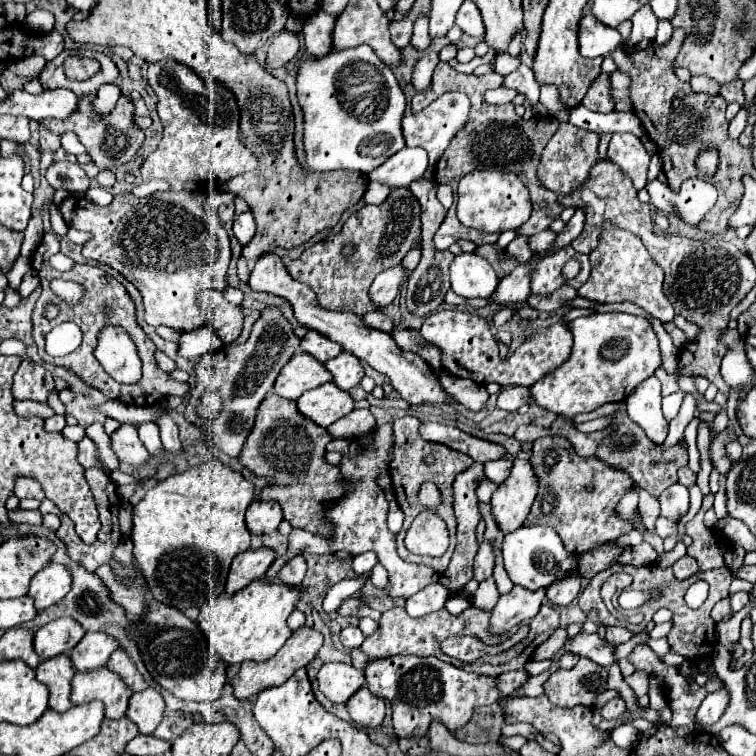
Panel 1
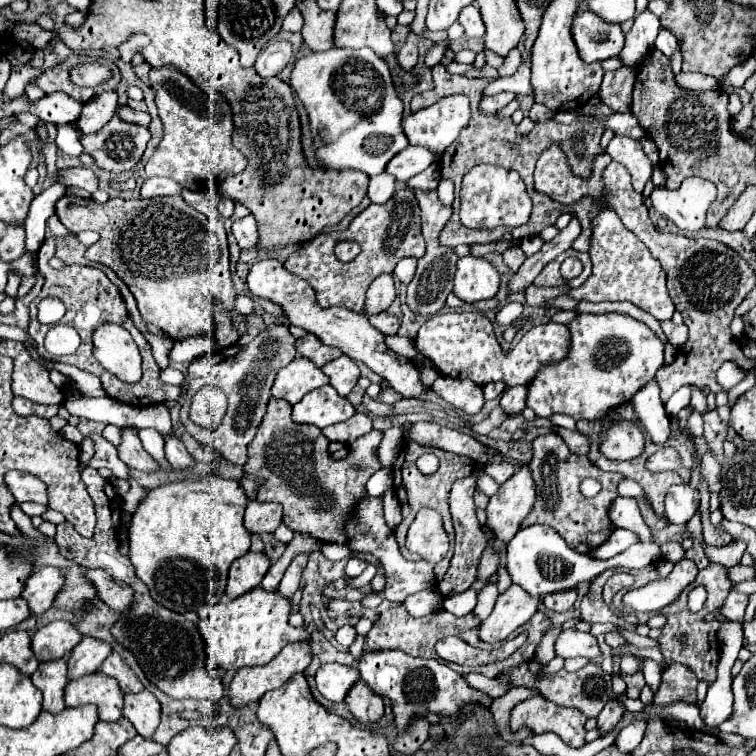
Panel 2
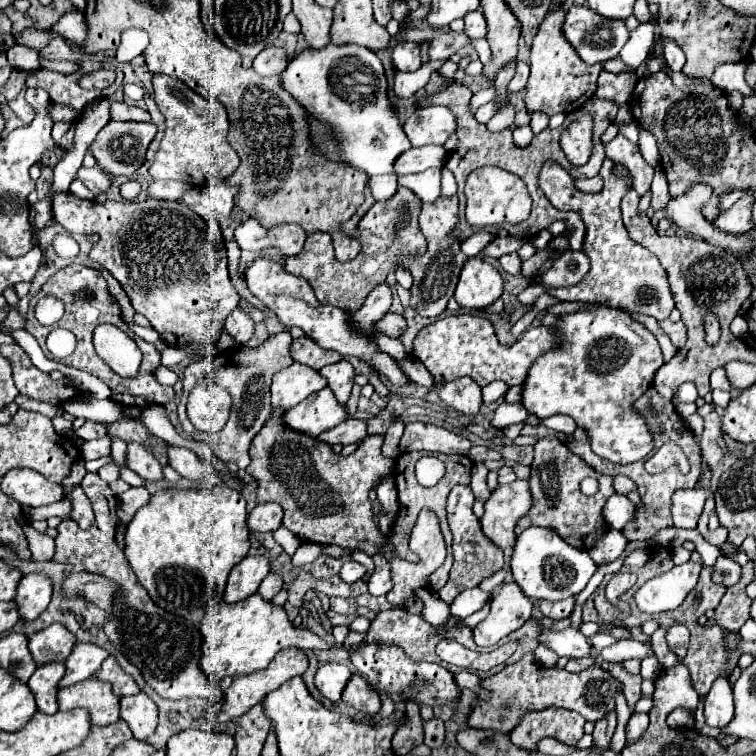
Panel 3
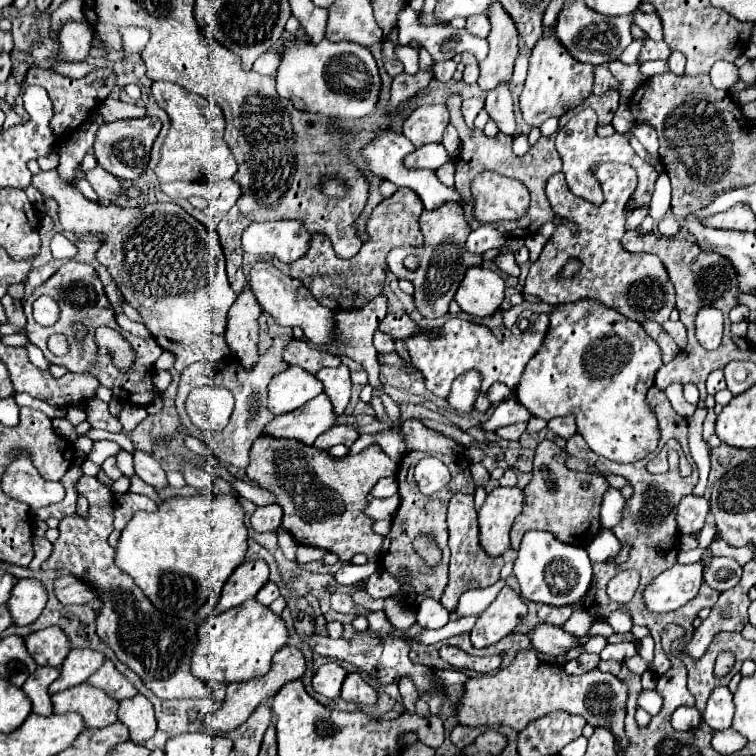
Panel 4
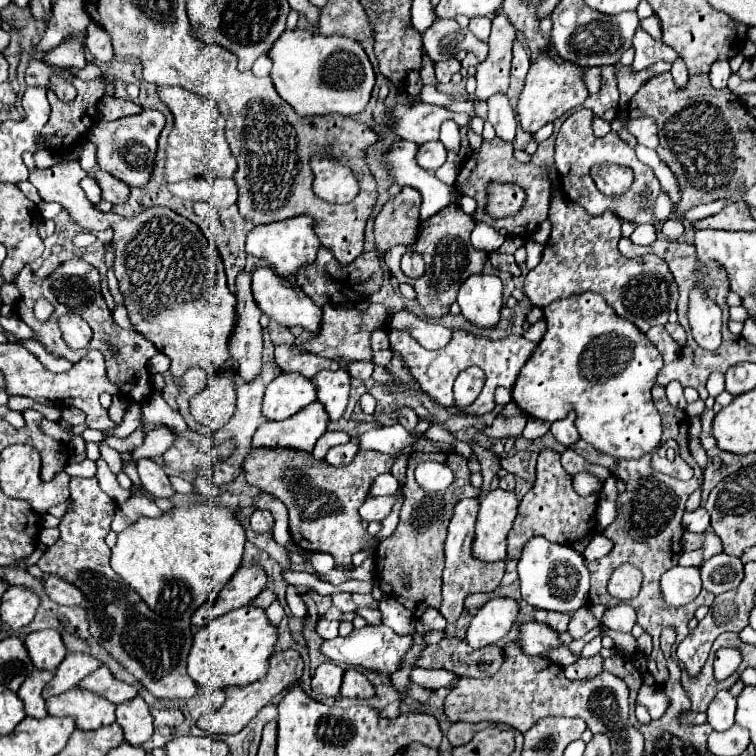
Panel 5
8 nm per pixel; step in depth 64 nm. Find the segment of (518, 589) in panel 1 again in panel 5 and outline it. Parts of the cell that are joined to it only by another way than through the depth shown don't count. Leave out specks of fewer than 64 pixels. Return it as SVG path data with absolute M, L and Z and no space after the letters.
M498 596L490 600L474 614L466 630L468 644L472 648L484 648L484 646L496 644L514 626L514 622L518 620L518 612L520 612L520 606L510 596Z

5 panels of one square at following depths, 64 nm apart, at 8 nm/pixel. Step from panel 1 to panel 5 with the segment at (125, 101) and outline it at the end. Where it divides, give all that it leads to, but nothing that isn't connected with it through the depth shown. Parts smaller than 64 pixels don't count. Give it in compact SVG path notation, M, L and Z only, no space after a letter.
M142 110L138 116L126 116L114 122L102 122L102 120L96 122L90 128L88 138L90 142L96 144L98 166L102 170L110 172L128 186L144 186L154 166L158 136L162 128L164 128L164 116L158 110Z

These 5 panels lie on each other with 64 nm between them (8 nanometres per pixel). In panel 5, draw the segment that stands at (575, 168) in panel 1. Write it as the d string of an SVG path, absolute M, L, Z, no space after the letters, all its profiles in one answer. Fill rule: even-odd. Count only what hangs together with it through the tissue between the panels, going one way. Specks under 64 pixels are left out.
M618 164L596 166L594 182L602 194L610 198L620 198L630 190L634 182L634 172L628 166L618 166ZM556 180L550 198L550 224L552 234L544 246L540 264L526 274L524 294L534 306L546 308L548 304L578 296L584 292L600 294L618 316L634 322L642 332L650 326L666 324L670 312L676 310L678 288L668 270L668 264L656 254L626 258L618 250L622 220L606 210L600 216L590 216L582 204L568 200Z

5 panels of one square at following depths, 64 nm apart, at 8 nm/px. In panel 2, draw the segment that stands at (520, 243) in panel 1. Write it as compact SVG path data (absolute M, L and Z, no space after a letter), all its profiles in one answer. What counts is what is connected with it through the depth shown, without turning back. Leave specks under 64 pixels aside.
M512 246L512 248L508 248L502 256L505 264L513 273L516 273L524 260L526 260L526 254L522 252L522 248L520 248L520 246Z

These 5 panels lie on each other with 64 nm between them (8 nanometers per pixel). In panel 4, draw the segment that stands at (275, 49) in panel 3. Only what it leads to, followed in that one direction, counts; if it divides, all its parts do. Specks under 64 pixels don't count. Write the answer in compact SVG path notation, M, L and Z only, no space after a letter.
M268 50L258 56L258 60L254 62L254 70L258 74L274 74L278 70L278 64L280 64L280 54Z

